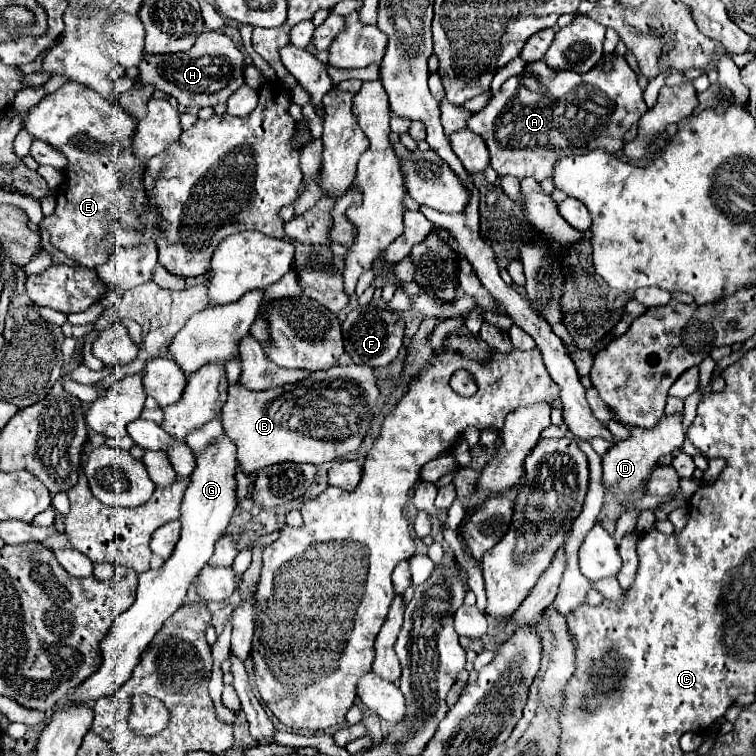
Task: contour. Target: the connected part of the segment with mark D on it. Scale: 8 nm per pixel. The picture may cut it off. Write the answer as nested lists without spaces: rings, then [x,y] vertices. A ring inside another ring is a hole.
[[[681,415],[663,417],[659,427],[655,427],[651,431],[631,431],[629,439],[617,441],[601,457],[601,465],[603,465],[601,481],[603,481],[603,485],[607,485],[607,491],[611,491],[611,493],[627,493],[627,491],[641,489],[651,467],[657,465],[659,457],[673,453],[675,449],[681,447],[683,441],[685,441],[685,435],[683,435],[683,427],[681,427]]]

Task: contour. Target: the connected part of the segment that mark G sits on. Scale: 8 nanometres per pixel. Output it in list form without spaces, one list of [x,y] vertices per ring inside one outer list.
[[[223,435],[201,455],[197,455],[197,469],[191,477],[191,485],[187,487],[183,505],[181,505],[181,517],[179,517],[183,525],[181,539],[175,545],[173,555],[159,569],[155,571],[149,569],[139,575],[135,603],[117,617],[109,635],[101,641],[101,651],[103,651],[101,667],[75,689],[75,693],[71,695],[71,701],[93,703],[103,695],[115,693],[115,689],[121,687],[131,677],[131,671],[139,663],[143,649],[151,643],[151,639],[161,629],[161,625],[183,605],[187,587],[195,581],[197,573],[211,559],[213,545],[221,539],[237,507],[235,485],[237,485],[235,483],[235,445],[231,443],[231,439],[227,439],[227,435]]]

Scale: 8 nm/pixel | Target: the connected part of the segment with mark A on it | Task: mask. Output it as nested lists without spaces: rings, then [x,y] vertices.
[[[609,53],[603,55],[603,63],[597,63],[587,73],[575,73],[575,71],[555,71],[547,67],[547,63],[533,61],[527,63],[525,71],[517,77],[509,77],[497,93],[489,99],[489,103],[473,113],[467,121],[467,127],[483,137],[491,151],[491,167],[499,175],[513,175],[517,179],[523,177],[535,177],[537,181],[543,181],[551,177],[555,161],[561,157],[567,157],[571,153],[583,153],[595,147],[603,147],[611,153],[623,147],[625,133],[641,119],[641,115],[647,111],[647,105],[643,101],[643,91],[637,83],[635,71],[627,65],[623,55]]]

